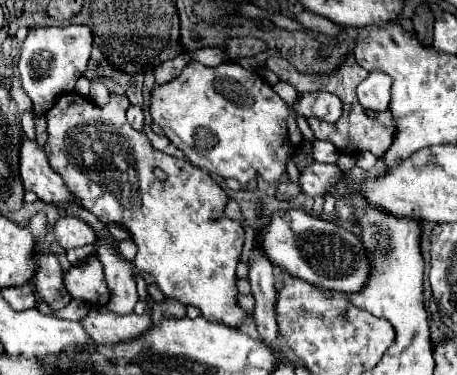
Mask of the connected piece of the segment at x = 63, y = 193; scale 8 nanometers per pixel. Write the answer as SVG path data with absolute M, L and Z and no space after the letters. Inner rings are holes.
M25 140L21 146L21 180L25 190L35 192L39 200L55 206L67 206L79 200L67 190L63 178L51 170L45 150L35 140Z

